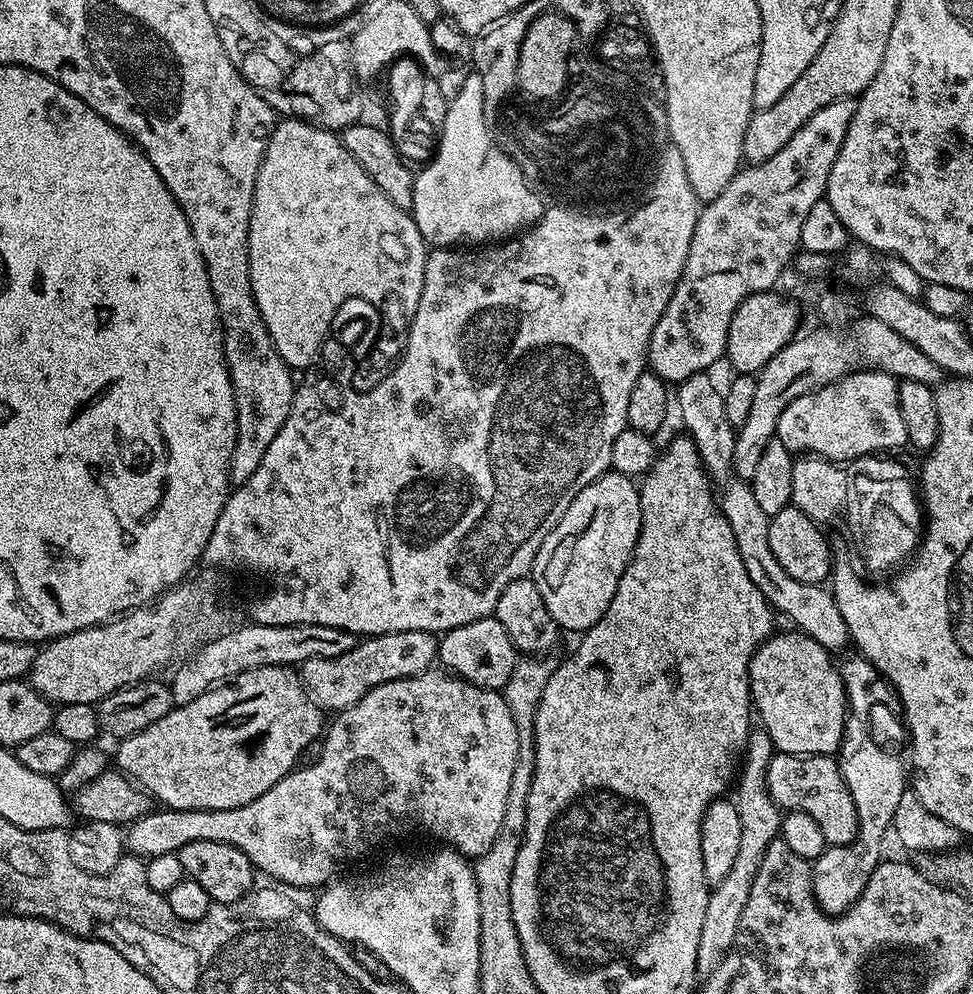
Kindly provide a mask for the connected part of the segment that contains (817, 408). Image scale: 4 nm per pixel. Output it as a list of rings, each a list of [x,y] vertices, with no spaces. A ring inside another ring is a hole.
[[[861,370],[843,376],[817,392],[794,398],[778,418],[776,439],[793,454],[822,456],[825,460],[856,460],[871,452],[888,452],[908,444],[902,410],[898,406],[897,377],[879,370]]]

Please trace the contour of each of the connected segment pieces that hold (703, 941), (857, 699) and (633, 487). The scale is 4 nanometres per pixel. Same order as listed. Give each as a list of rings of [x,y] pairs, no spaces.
[[[763,730],[749,731],[742,767],[734,784],[734,792],[736,788],[734,803],[742,825],[742,850],[738,850],[730,874],[726,874],[726,878],[709,891],[706,914],[702,917],[702,935],[698,937],[697,977],[706,978],[732,948],[734,938],[738,934],[738,922],[742,918],[742,910],[746,910],[746,902],[750,898],[750,886],[754,886],[754,878],[758,874],[758,866],[762,866],[762,858],[768,847],[781,835],[782,809],[772,800],[766,782],[766,774],[773,755],[770,734]]]
[[[855,658],[843,673],[844,689],[848,695],[848,718],[844,721],[844,740],[840,744],[838,763],[840,773],[854,798],[858,814],[858,830],[851,844],[838,844],[824,849],[812,864],[812,893],[817,906],[829,916],[839,916],[866,890],[870,874],[882,863],[880,847],[890,836],[895,822],[895,810],[906,789],[906,764],[895,756],[895,751],[874,742],[868,729],[868,712],[875,704],[892,704],[892,685],[863,658]]]
[[[618,471],[605,472],[582,489],[574,502],[570,502],[558,526],[546,534],[542,546],[536,551],[530,573],[530,579],[538,586],[538,594],[542,594],[542,602],[546,602],[546,610],[550,610],[550,618],[554,618],[557,629],[564,631],[565,628],[568,632],[583,634],[594,626],[594,622],[598,622],[598,618],[602,618],[602,614],[606,614],[606,606],[610,606],[614,590],[618,590],[618,582],[638,542],[641,526],[642,506],[637,481]]]

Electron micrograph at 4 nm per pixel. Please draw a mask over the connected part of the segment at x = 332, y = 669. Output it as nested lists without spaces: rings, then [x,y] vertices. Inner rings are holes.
[[[406,630],[361,639],[350,650],[346,650],[346,654],[338,654],[335,658],[310,658],[305,664],[299,665],[298,675],[304,691],[320,709],[343,710],[354,706],[354,702],[374,690],[374,686],[422,674],[429,671],[437,660],[438,640],[433,633]]]

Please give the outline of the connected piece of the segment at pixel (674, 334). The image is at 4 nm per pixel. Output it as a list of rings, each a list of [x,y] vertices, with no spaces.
[[[850,96],[830,102],[830,106],[822,106],[822,110],[818,110],[818,114],[814,114],[814,118],[810,118],[806,126],[802,126],[802,130],[798,130],[798,134],[794,134],[782,150],[778,150],[778,154],[774,154],[774,158],[741,167],[734,178],[730,178],[730,186],[726,186],[718,198],[707,201],[701,207],[700,217],[694,226],[694,238],[690,238],[686,266],[648,343],[647,367],[655,376],[662,377],[669,385],[679,386],[686,378],[707,373],[712,370],[708,368],[725,359],[730,322],[738,306],[750,294],[773,291],[779,285],[776,283],[780,275],[793,263],[801,247],[800,235],[807,214],[816,202],[825,199],[830,170],[834,166],[834,158],[838,158],[838,150],[842,150],[855,109],[856,100]]]

